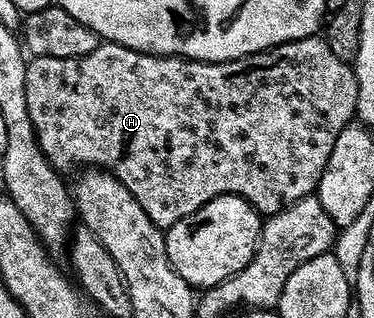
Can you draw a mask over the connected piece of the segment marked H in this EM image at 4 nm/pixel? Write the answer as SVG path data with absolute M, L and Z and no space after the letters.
M312 37L294 39L267 51L258 51L240 59L230 59L220 63L206 63L200 59L181 59L177 55L151 55L147 51L135 51L120 43L100 42L93 53L85 57L41 57L34 56L28 62L25 73L25 101L29 104L29 119L33 121L33 129L37 133L37 141L41 145L41 153L60 173L78 172L80 169L98 169L108 171L133 197L137 197L137 205L145 209L149 221L153 221L160 229L173 226L181 217L189 217L189 213L197 213L201 205L213 201L222 195L236 195L249 201L260 216L276 215L286 207L292 207L306 195L312 194L319 186L319 178L327 168L329 153L333 153L333 145L337 137L341 137L341 129L352 126L357 109L357 77L352 64L341 61L341 57L329 49L326 38Z

